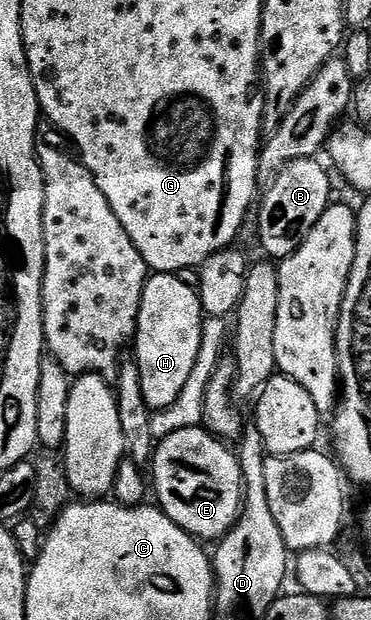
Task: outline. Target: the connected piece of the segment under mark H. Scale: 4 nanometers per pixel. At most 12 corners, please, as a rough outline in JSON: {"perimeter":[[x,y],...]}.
{"perimeter":[[147,278],[132,340],[144,401],[177,401],[200,352],[199,292]]}

